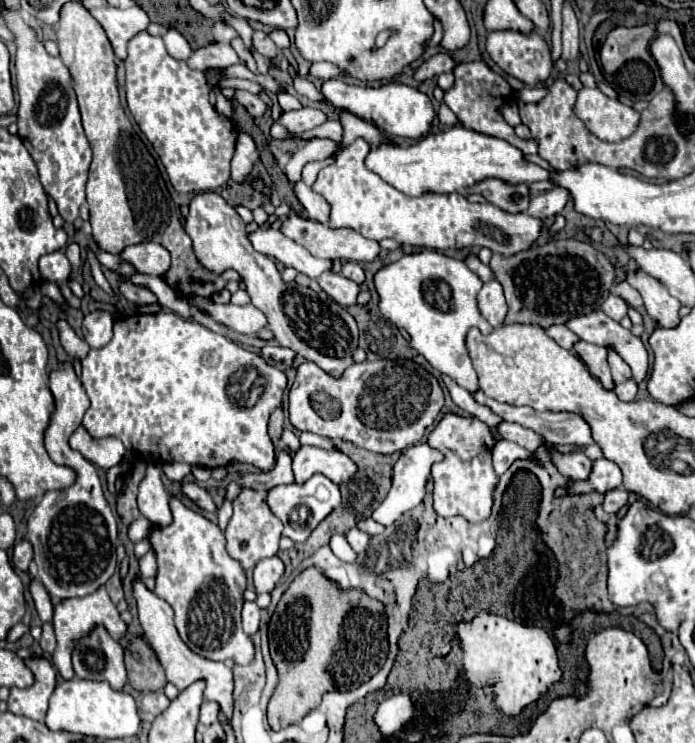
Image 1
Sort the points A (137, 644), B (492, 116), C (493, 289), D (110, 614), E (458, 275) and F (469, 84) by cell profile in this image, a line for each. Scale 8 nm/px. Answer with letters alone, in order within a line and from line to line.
A
B F
C
D
E

